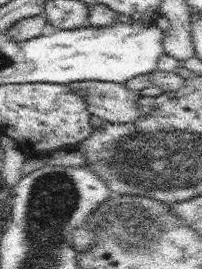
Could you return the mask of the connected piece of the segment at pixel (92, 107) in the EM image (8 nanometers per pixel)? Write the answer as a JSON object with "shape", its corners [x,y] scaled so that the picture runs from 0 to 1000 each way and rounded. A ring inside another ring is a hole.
{"shape":[[[371,301],[347,316],[356,338],[426,338],[421,387],[455,428],[490,431],[515,454],[668,457],[688,442],[688,346],[629,331],[619,312],[530,301]]]}

